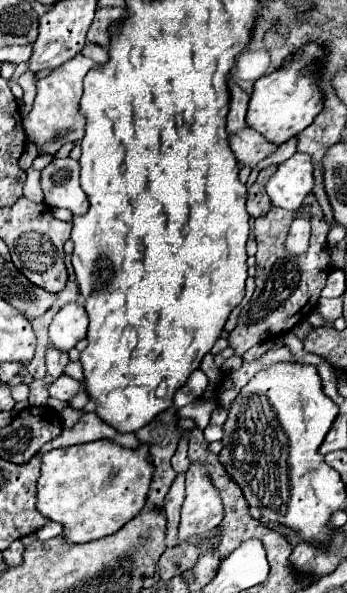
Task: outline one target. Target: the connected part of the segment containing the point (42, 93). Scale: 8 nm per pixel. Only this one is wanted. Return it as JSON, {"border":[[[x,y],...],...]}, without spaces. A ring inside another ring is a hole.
{"border":[[[76,55],[72,57],[72,61],[66,61],[64,65],[54,69],[48,77],[36,83],[36,99],[28,119],[24,119],[24,131],[26,131],[28,143],[34,143],[40,155],[56,153],[64,143],[80,141],[84,137],[84,117],[80,117],[82,79],[96,65],[98,63],[94,63],[92,59],[84,55]]]}

